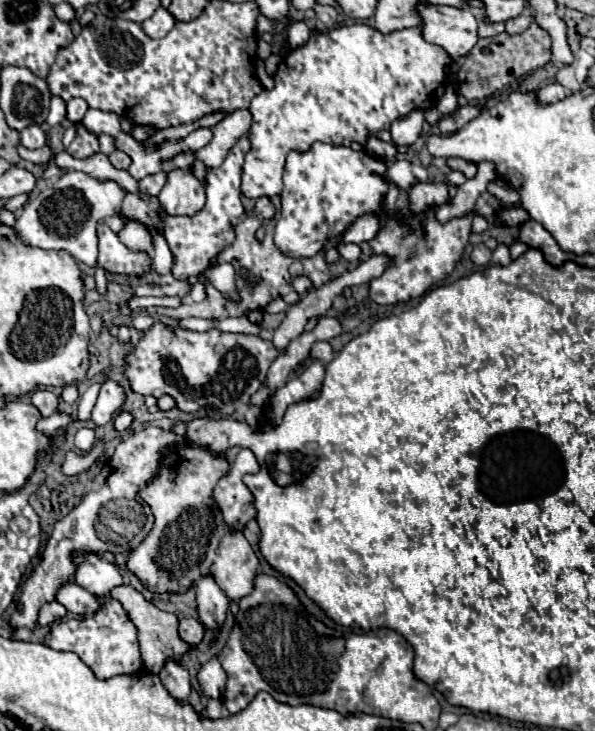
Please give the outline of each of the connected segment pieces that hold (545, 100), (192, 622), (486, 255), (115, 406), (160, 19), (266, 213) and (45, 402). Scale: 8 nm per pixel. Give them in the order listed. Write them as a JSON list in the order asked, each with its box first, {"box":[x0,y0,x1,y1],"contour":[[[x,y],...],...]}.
[{"box":[537,82,567,104],"contour":[[[553,82],[553,84],[547,84],[545,88],[537,90],[537,98],[541,104],[551,104],[551,102],[559,102],[567,96],[567,90],[559,84],[559,82]]]},{"box":[179,618,205,646],"contour":[[[183,618],[181,624],[179,624],[181,640],[191,644],[191,646],[195,646],[195,644],[199,644],[203,640],[203,632],[205,632],[203,624],[199,620],[195,620],[195,618]]]},{"box":[471,244,491,266],"contour":[[[477,244],[471,252],[471,260],[477,264],[477,266],[487,266],[491,262],[491,250],[485,246],[485,244]]]},{"box":[91,382,125,420],"contour":[[[103,382],[95,408],[91,412],[91,420],[113,420],[115,412],[123,406],[125,394],[123,388],[115,382]]]},{"box":[141,8,175,38],"contour":[[[159,8],[151,18],[147,18],[141,26],[145,30],[147,36],[151,38],[163,38],[173,26],[175,26],[175,18],[171,16],[171,12],[167,8]]]},{"box":[255,198,275,222],"contour":[[[259,198],[257,200],[257,204],[255,204],[255,212],[259,212],[261,216],[263,216],[263,220],[267,222],[267,220],[271,220],[273,216],[275,216],[275,206],[271,204],[271,200],[269,198]]]},{"box":[31,390,59,418],"contour":[[[35,390],[35,392],[31,394],[31,402],[33,402],[33,406],[41,412],[41,416],[47,418],[47,416],[51,416],[53,412],[57,412],[59,396],[55,396],[55,394],[49,392],[49,390]]]}]

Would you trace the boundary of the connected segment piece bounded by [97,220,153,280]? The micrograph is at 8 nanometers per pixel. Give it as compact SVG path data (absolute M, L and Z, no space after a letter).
M105 220L97 224L97 236L99 236L97 264L109 274L137 280L151 272L151 264L153 264L151 256L147 252L131 252L131 248L127 248L119 240L119 234L115 234L105 224Z

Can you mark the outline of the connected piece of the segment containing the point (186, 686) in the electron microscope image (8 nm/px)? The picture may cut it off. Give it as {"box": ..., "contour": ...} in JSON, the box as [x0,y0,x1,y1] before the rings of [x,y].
{"box":[159,660,191,704],"contour":[[[169,660],[165,664],[165,668],[159,674],[161,684],[165,686],[165,690],[179,702],[185,704],[191,692],[191,684],[189,684],[189,674],[183,666],[179,666],[175,660]]]}

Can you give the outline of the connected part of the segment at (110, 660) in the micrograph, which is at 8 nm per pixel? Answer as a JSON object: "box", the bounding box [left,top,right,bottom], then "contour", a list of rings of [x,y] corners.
{"box":[45,598,145,680],"contour":[[[107,598],[107,602],[93,614],[53,624],[51,632],[45,638],[45,644],[59,652],[75,652],[93,670],[93,674],[99,676],[99,680],[109,680],[111,676],[121,674],[145,672],[137,640],[137,628],[127,616],[121,602],[113,598]]]}

